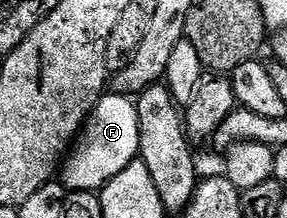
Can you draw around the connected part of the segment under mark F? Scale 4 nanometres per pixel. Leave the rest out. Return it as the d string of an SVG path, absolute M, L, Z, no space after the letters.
M109 92L94 107L65 157L62 184L68 191L99 191L110 179L114 179L114 175L118 175L130 162L137 160L139 152L140 132L135 100L129 99L123 93Z

